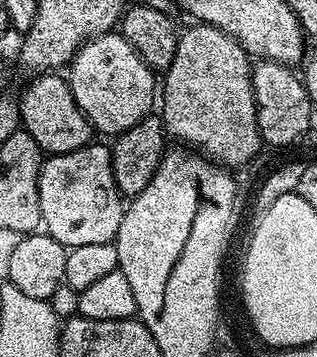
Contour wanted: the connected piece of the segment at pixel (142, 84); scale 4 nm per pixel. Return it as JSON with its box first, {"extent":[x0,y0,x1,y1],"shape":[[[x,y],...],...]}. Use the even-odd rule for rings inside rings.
{"extent":[66,31,158,135],"shape":[[[116,31],[103,33],[101,37],[93,37],[92,40],[87,41],[72,58],[70,68],[66,73],[66,80],[72,89],[74,99],[80,110],[88,116],[88,122],[92,124],[93,130],[97,134],[112,133],[111,135],[126,132],[150,113],[153,108],[151,107],[152,92],[155,89],[157,92],[158,89],[157,82],[155,85],[152,77],[154,77],[153,70],[149,69],[148,64],[140,58],[138,51],[130,47],[127,39]]]}

